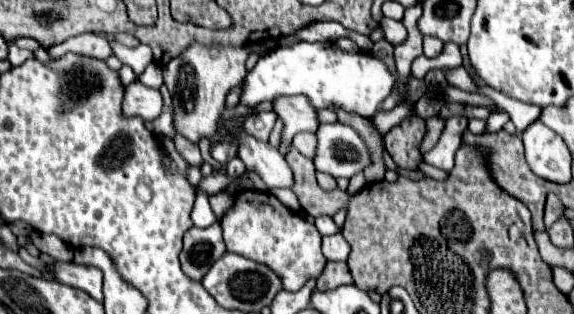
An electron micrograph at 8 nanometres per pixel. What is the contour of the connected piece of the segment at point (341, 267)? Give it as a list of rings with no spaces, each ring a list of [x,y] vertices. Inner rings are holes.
[[[329,261],[325,265],[325,269],[323,269],[323,273],[319,275],[315,289],[329,291],[329,289],[337,289],[337,287],[349,285],[349,283],[353,283],[349,267],[345,263],[333,263],[333,261]]]

